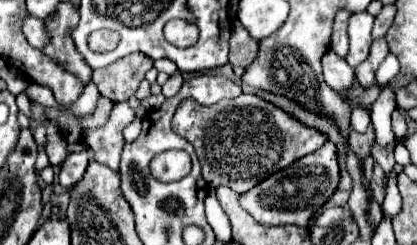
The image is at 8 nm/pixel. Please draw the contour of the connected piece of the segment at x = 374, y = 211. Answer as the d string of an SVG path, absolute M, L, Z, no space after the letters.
M371 194L371 196L369 196L369 220L371 220L371 224L376 228L382 217L382 209Z

